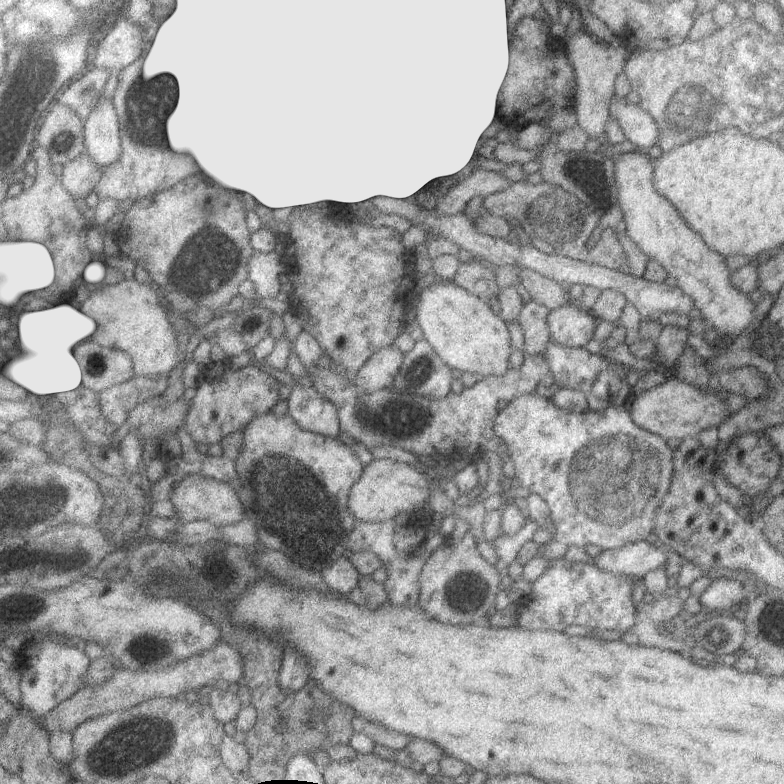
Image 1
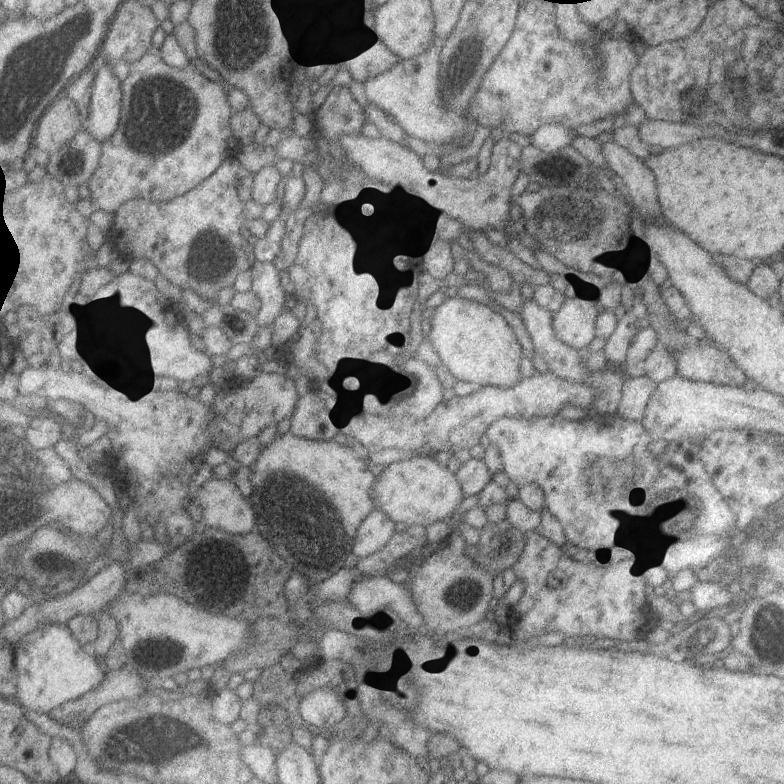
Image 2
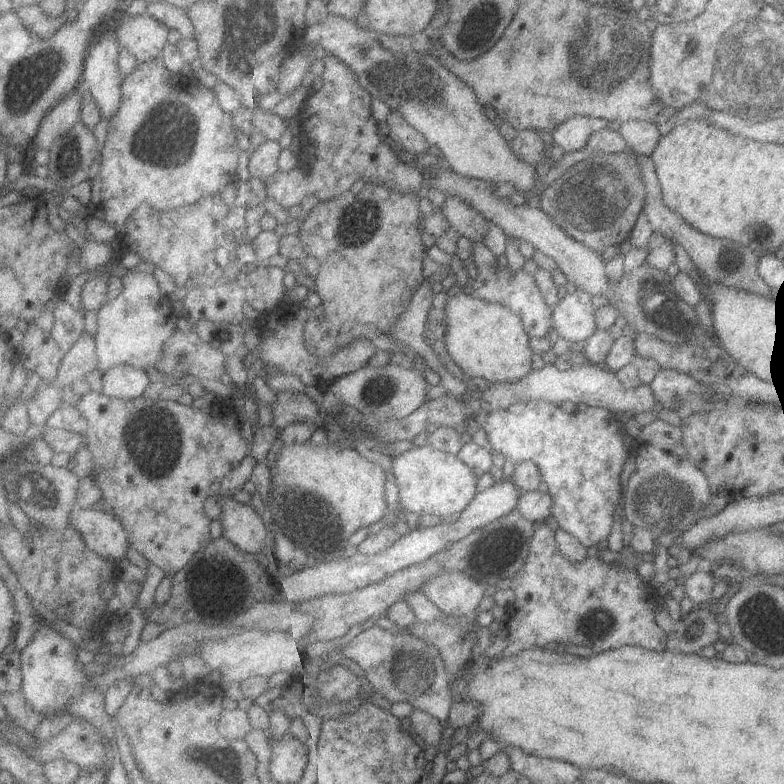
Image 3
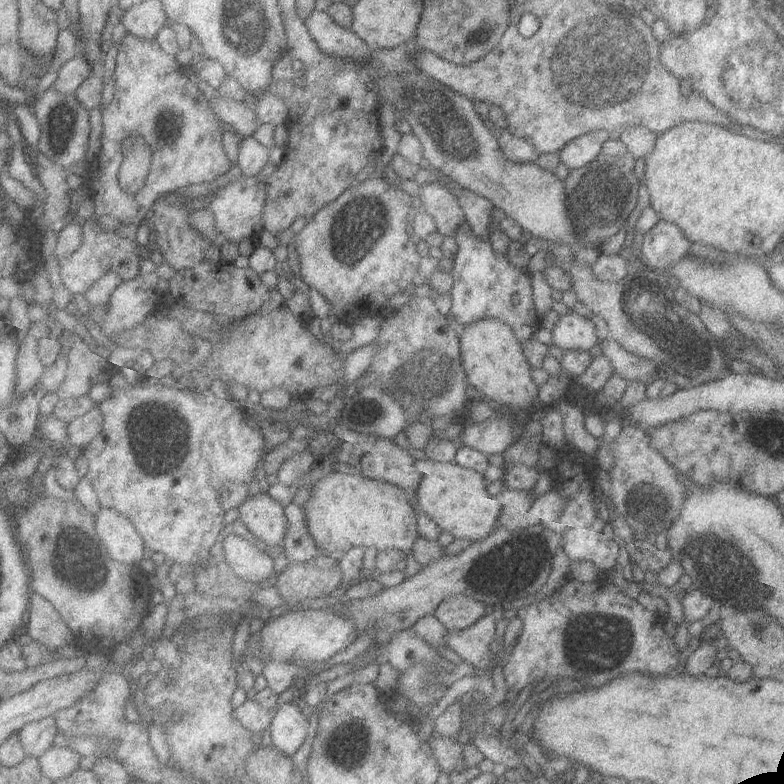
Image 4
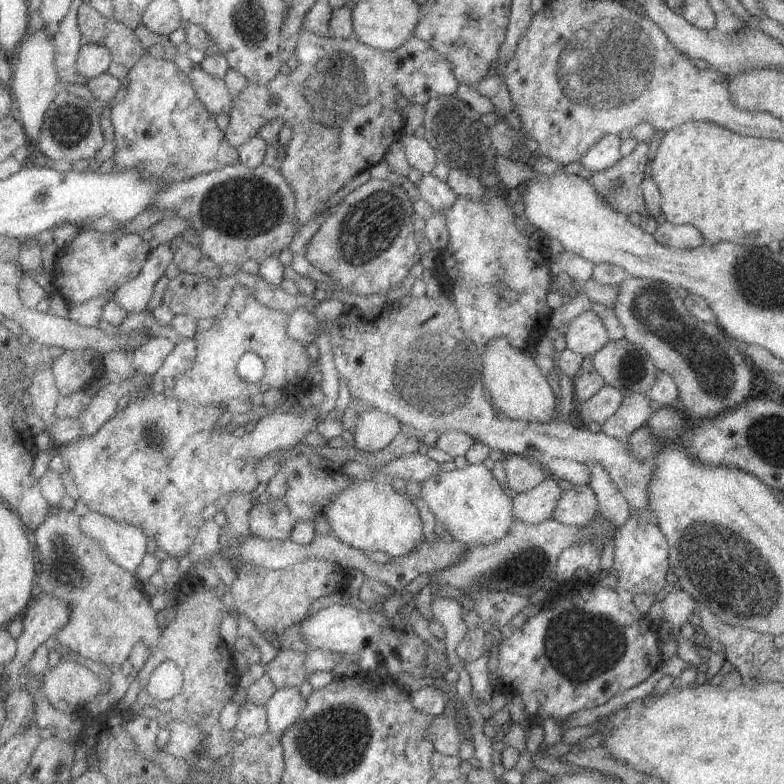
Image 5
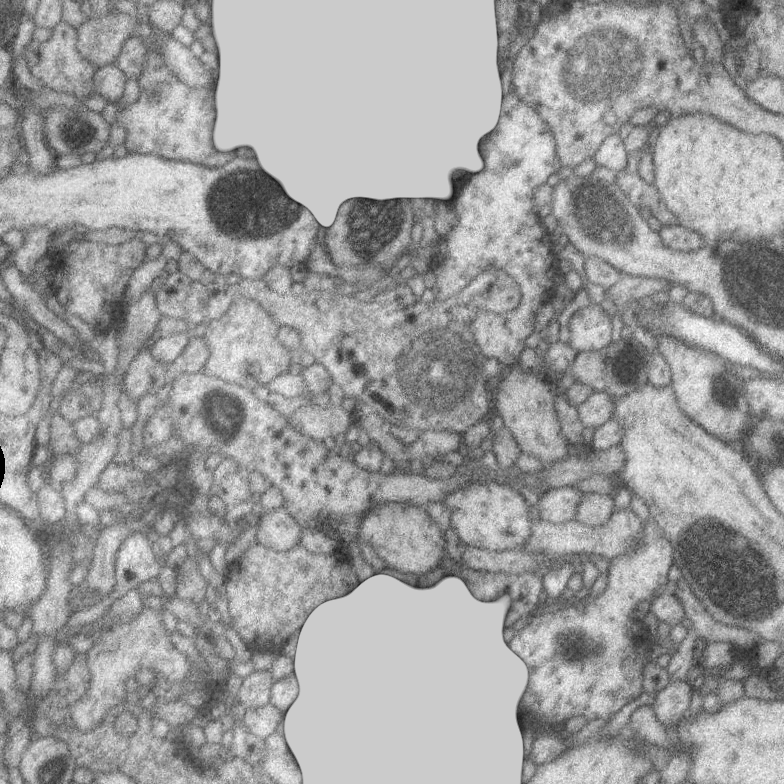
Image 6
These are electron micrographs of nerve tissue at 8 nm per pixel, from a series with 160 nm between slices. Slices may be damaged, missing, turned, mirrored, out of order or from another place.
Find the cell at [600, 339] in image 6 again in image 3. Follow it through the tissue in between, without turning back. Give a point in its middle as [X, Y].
[573, 319]

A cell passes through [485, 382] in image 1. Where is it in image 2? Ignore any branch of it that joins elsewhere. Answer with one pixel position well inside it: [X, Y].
[460, 423]

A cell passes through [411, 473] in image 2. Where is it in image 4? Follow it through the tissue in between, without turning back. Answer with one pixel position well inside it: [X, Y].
[465, 503]

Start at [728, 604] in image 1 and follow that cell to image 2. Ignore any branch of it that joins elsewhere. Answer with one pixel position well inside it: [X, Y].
[704, 595]

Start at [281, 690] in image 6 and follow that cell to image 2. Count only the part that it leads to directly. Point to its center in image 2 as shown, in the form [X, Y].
[298, 769]

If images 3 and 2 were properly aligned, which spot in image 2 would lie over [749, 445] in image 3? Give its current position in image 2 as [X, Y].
[750, 457]

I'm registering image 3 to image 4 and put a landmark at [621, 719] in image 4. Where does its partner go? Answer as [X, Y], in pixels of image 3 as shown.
[613, 705]

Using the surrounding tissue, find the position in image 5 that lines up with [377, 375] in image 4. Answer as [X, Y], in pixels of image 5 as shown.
[384, 377]

